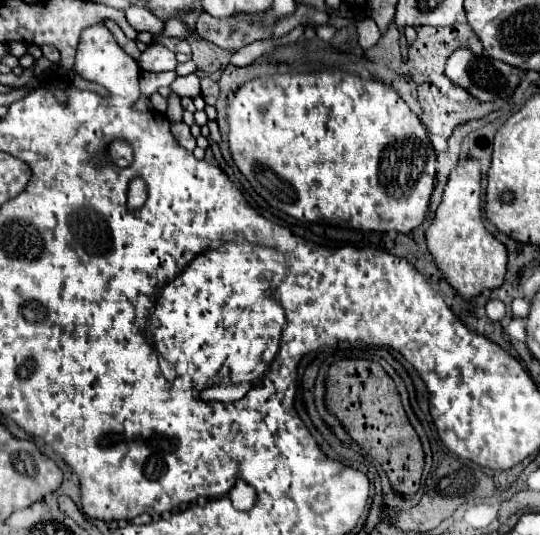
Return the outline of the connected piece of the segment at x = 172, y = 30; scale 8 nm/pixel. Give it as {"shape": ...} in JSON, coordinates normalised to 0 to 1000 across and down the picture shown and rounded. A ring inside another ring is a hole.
{"shape":[[[317,36],[317,39],[309,39],[309,47],[306,47],[302,62],[294,62],[294,65],[309,65],[309,69],[331,69],[331,73],[343,73],[343,65],[346,65],[346,50],[343,50],[335,39]]]}

